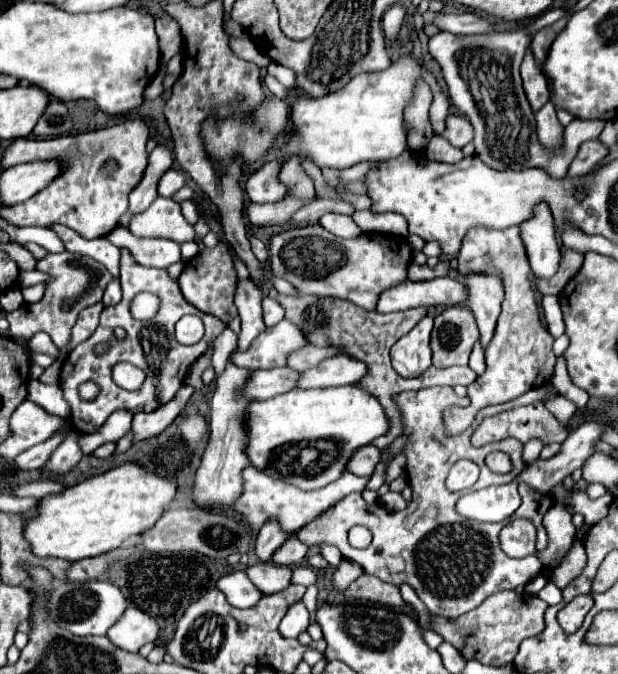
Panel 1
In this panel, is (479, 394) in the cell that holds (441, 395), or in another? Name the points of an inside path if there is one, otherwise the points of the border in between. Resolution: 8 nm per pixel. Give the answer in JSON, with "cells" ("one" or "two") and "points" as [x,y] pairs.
{"cells":"two","points":[[467,396],[469,398],[469,405],[466,407],[449,407],[443,413],[443,427],[445,433],[450,435]]}

